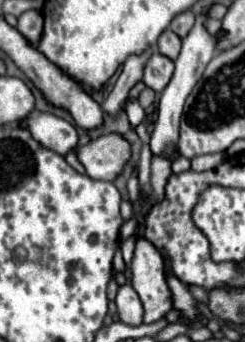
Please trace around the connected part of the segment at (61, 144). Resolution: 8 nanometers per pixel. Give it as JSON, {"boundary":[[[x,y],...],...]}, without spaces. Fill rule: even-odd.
{"boundary":[[[33,111],[21,121],[21,127],[27,129],[31,137],[35,137],[35,141],[39,141],[45,149],[51,149],[59,155],[65,155],[77,147],[75,127],[53,113]]]}

